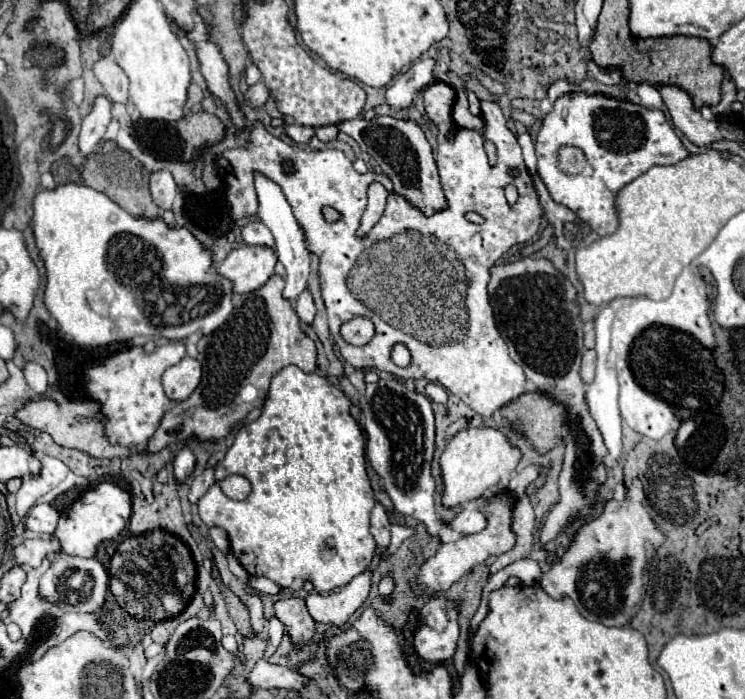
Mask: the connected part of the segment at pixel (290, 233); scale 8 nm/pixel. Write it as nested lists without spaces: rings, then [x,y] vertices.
[[[255,172],[255,190],[257,190],[257,198],[259,198],[257,218],[271,230],[271,234],[275,238],[275,250],[277,250],[279,262],[283,262],[283,266],[287,270],[283,296],[287,300],[295,302],[295,298],[307,288],[309,262],[311,262],[311,252],[307,250],[305,236],[303,236],[303,228],[299,228],[299,222],[295,220],[295,216],[291,212],[291,206],[287,204],[287,198],[283,196],[283,190],[279,188],[279,184],[275,184],[271,178],[263,176],[261,172]]]

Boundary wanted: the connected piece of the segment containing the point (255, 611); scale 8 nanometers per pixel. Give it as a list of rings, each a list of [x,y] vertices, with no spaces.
[[[249,596],[249,598],[245,600],[245,606],[249,608],[249,614],[251,614],[253,632],[255,632],[255,634],[261,634],[261,632],[263,632],[263,626],[265,626],[265,618],[263,618],[263,604],[261,604],[261,598],[259,598],[259,596]]]

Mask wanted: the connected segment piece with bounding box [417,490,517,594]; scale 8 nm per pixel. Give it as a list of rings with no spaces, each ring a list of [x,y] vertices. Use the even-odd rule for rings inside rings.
[[[503,490],[503,492],[489,496],[489,498],[481,496],[479,500],[473,500],[473,504],[479,512],[483,512],[487,516],[487,528],[483,532],[467,534],[455,542],[443,544],[439,548],[439,552],[421,566],[419,580],[417,580],[417,592],[419,594],[443,592],[451,584],[455,584],[459,578],[467,576],[477,564],[485,562],[489,556],[501,556],[503,552],[509,552],[515,546],[515,532],[511,532],[511,516],[513,516],[513,508],[517,504],[517,498],[511,492]]]

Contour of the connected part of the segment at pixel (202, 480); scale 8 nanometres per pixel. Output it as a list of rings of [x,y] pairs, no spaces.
[[[207,466],[199,476],[193,478],[193,482],[191,482],[191,492],[189,492],[189,502],[191,502],[191,504],[197,502],[197,500],[209,490],[211,484],[215,484],[213,472],[215,472],[215,470],[213,470],[211,466]]]

